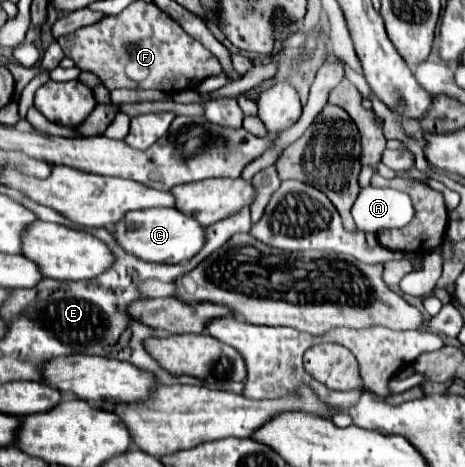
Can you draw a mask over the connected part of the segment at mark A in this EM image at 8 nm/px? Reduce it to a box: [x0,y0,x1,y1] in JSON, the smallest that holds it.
[352,187,414,233]

